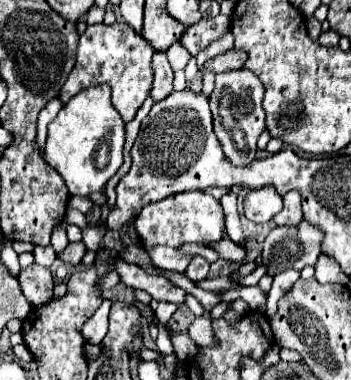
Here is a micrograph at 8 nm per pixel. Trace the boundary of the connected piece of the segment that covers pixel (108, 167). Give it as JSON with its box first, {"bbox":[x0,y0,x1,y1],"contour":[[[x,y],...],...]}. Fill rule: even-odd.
{"bbox":[43,85,125,197],"contour":[[[95,85],[77,93],[49,123],[49,135],[43,157],[65,179],[71,195],[89,197],[91,193],[101,193],[105,189],[105,183],[121,167],[123,143],[125,143],[125,123],[111,103],[111,87]],[[101,145],[105,145],[105,153],[101,151]]]}

